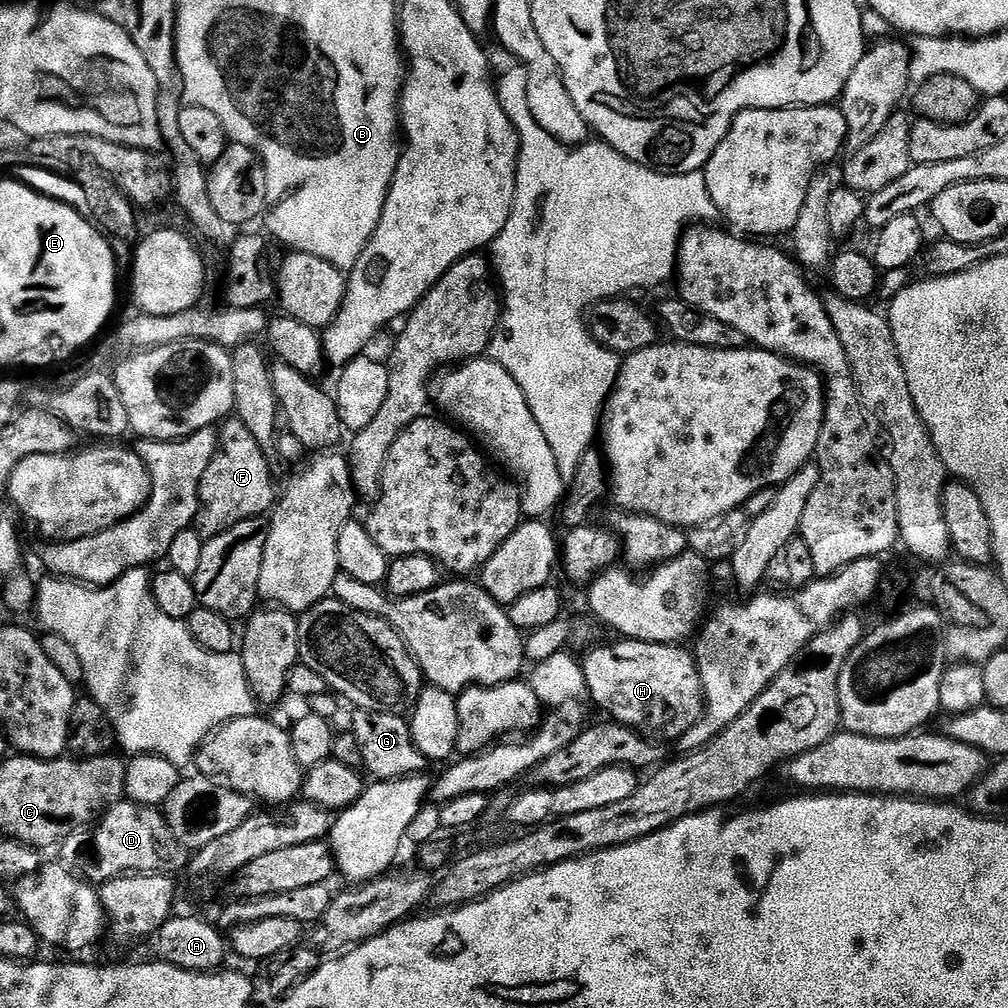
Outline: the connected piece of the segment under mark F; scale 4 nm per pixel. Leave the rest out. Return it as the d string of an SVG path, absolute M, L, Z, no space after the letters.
M235 418L225 419L218 435L220 449L210 466L206 466L200 483L198 531L204 538L222 534L238 526L238 522L267 517L278 500L278 488L272 481L274 474L266 462L266 454L262 454L262 446L258 446L244 423Z

